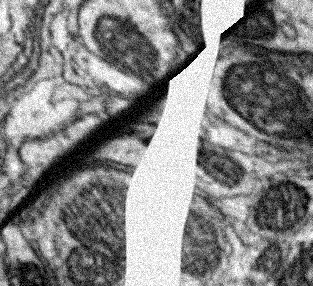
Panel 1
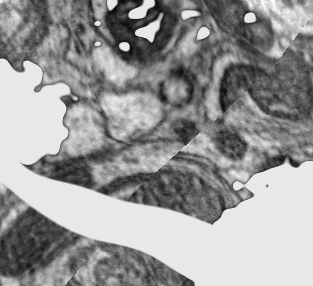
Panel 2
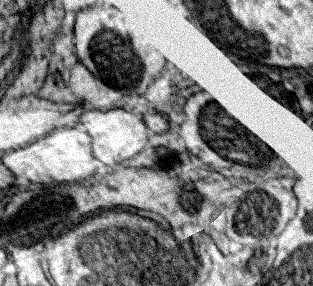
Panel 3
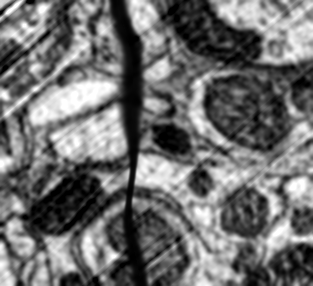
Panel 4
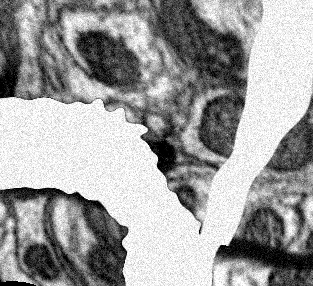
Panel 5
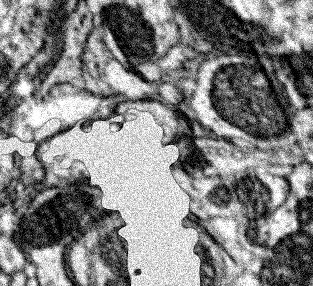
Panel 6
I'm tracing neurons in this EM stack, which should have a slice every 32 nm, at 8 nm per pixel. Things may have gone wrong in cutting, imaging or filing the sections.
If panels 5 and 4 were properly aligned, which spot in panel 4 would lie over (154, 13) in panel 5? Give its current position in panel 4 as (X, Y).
(164, 3)

